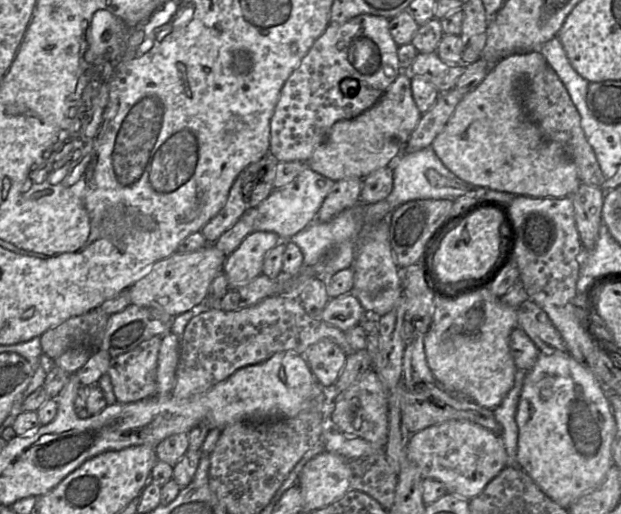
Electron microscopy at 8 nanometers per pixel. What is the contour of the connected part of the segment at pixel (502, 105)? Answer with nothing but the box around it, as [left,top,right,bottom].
[431,50,581,198]

